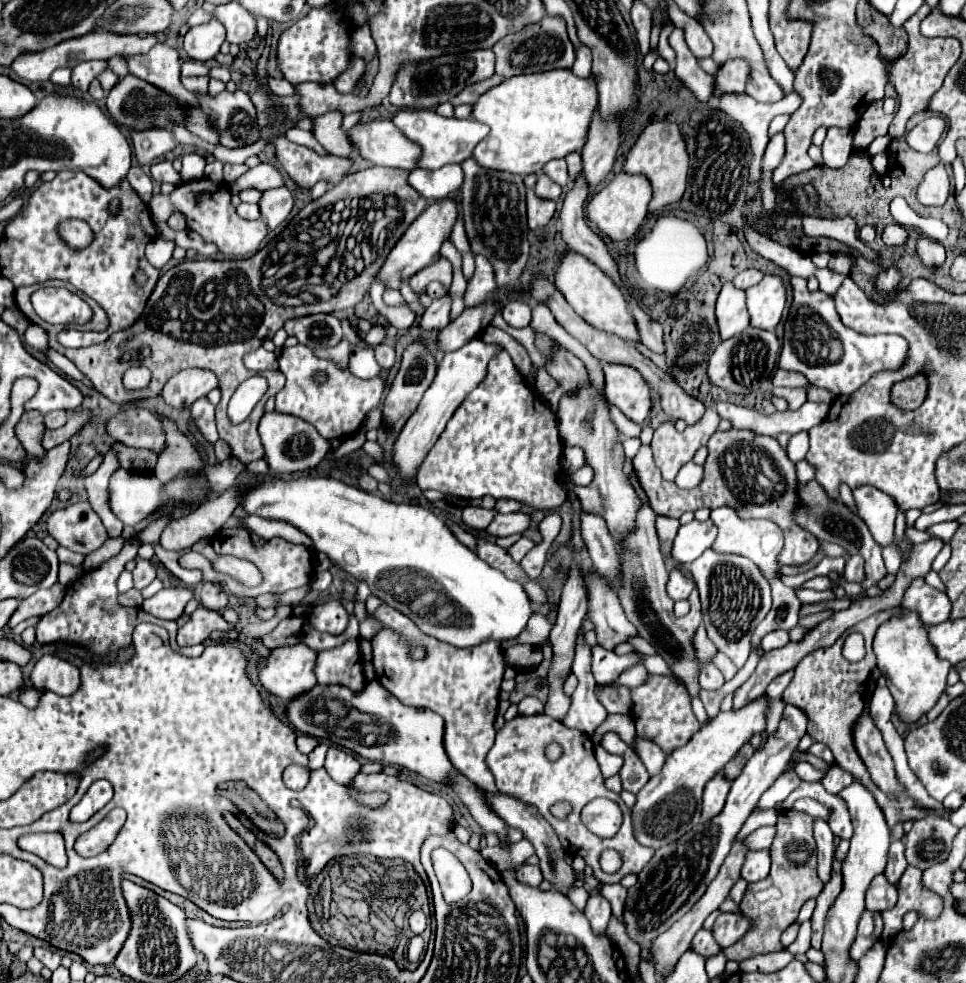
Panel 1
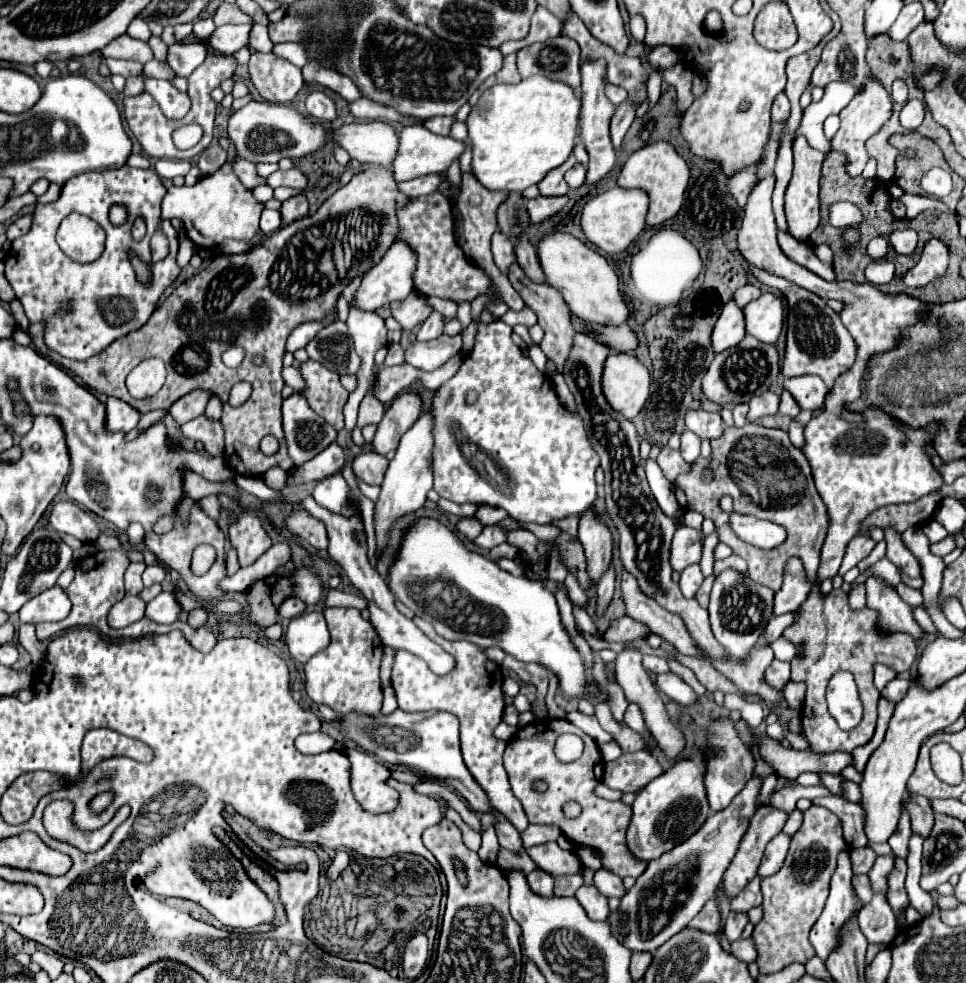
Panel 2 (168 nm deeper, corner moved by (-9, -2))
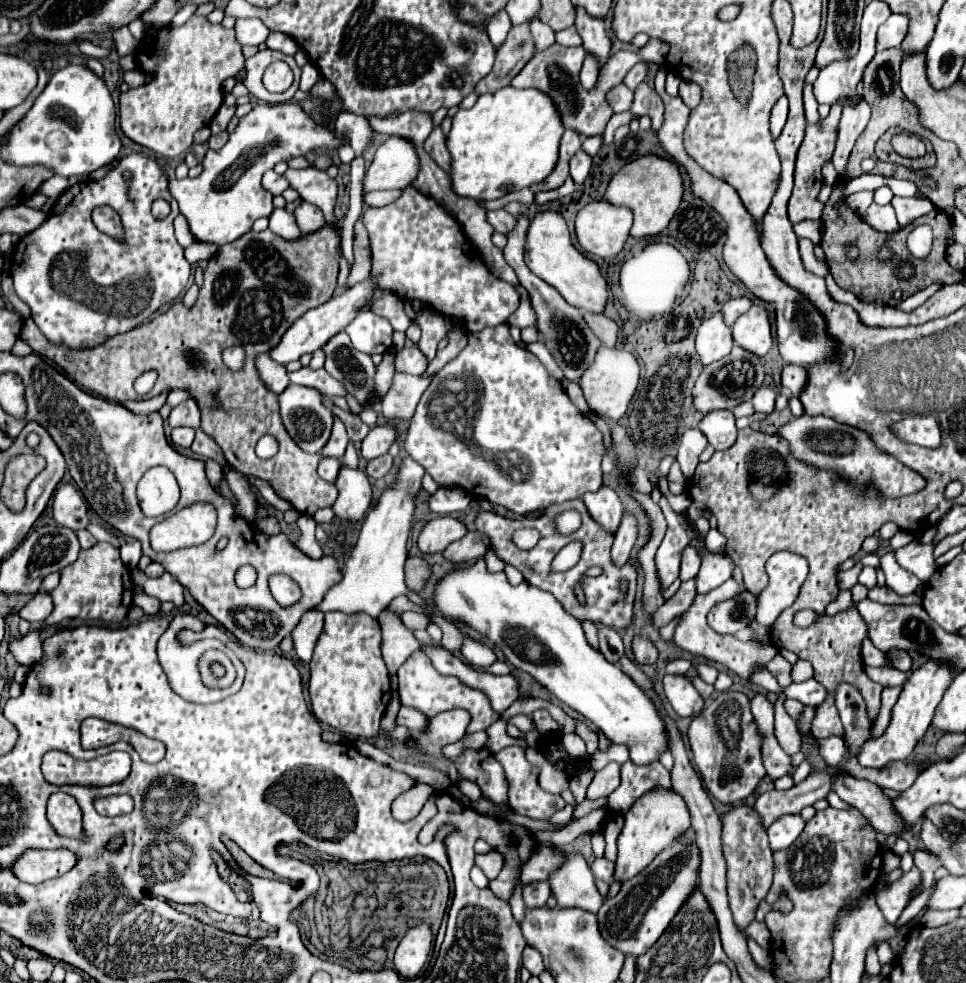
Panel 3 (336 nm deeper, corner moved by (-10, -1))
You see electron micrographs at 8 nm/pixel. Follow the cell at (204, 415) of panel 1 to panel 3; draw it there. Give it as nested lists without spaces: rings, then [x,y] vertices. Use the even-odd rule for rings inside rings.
[[[174,428],[172,430],[172,442],[176,446],[188,448],[192,444],[192,440],[194,440],[194,430],[192,428]]]

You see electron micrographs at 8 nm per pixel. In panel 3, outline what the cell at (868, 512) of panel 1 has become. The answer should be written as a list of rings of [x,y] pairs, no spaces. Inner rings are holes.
[[[886,552],[884,556],[880,556],[880,568],[886,576],[886,586],[890,586],[896,594],[912,594],[920,586],[920,580],[912,572],[906,572],[896,564],[894,552]]]

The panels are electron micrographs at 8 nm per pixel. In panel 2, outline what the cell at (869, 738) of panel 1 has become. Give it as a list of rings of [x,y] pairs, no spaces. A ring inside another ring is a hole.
[[[909,793],[909,815],[911,815],[911,827],[913,827],[913,833],[927,839],[931,835],[931,829],[933,829],[933,807],[931,807],[931,801],[927,797],[921,797],[921,795],[915,795],[915,793]]]

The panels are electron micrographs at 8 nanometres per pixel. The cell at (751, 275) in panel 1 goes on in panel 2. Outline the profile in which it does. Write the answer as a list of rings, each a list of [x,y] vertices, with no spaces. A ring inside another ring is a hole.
[[[743,285],[741,289],[737,289],[737,291],[735,291],[733,299],[735,299],[735,303],[737,303],[739,307],[745,307],[749,301],[757,299],[759,295],[761,295],[761,289],[759,289],[759,287],[753,287],[753,285]]]

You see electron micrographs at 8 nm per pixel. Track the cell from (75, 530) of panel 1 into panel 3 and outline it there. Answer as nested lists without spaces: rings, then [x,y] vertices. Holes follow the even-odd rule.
[[[74,484],[58,486],[54,492],[52,514],[60,526],[70,530],[82,530],[88,526],[88,502]]]

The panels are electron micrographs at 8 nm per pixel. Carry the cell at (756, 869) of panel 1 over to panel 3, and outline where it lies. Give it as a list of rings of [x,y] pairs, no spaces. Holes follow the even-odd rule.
[[[798,814],[782,816],[780,820],[776,820],[768,828],[768,838],[770,838],[772,852],[786,850],[798,838],[798,834],[802,832],[802,828],[804,828],[804,820]]]

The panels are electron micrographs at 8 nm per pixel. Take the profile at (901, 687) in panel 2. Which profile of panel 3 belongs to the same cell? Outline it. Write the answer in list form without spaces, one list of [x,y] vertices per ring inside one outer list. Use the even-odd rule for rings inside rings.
[[[866,668],[868,676],[882,686],[902,686],[906,682],[906,672],[896,668]]]

